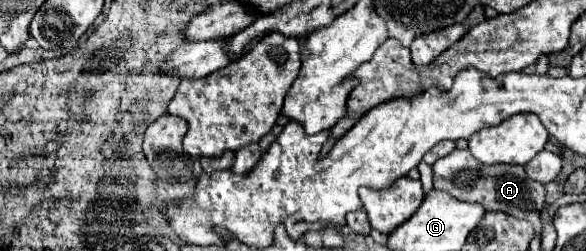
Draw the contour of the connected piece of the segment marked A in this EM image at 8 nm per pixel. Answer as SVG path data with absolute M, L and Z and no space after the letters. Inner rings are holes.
M453 149L433 165L433 187L443 189L455 199L481 203L487 211L503 211L517 219L531 221L539 233L539 213L545 205L545 187L527 177L521 165L485 165L477 161L469 149Z

